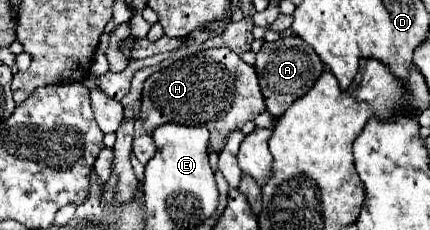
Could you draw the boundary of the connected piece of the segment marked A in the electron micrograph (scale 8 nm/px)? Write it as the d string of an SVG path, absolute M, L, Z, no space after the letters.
M287 36L277 42L263 44L263 48L257 52L255 70L259 74L259 86L265 96L267 110L275 118L279 118L297 98L301 98L303 94L309 92L309 88L315 84L315 80L323 72L323 64L307 42L303 42L297 36Z

